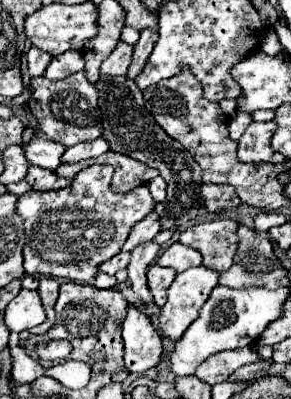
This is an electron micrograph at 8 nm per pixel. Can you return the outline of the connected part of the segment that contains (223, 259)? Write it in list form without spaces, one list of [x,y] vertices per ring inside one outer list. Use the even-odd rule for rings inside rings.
[[[217,219],[189,227],[181,233],[179,241],[197,249],[203,255],[203,265],[213,271],[227,271],[231,267],[233,255],[237,251],[237,227],[233,219]]]

